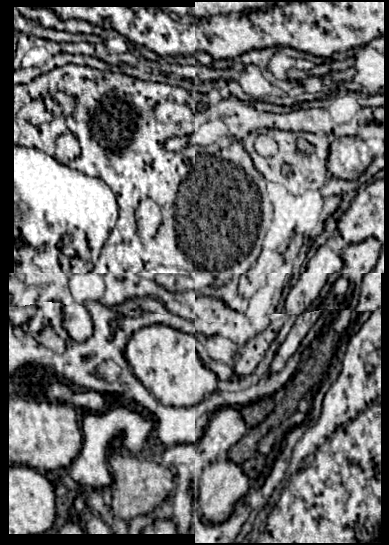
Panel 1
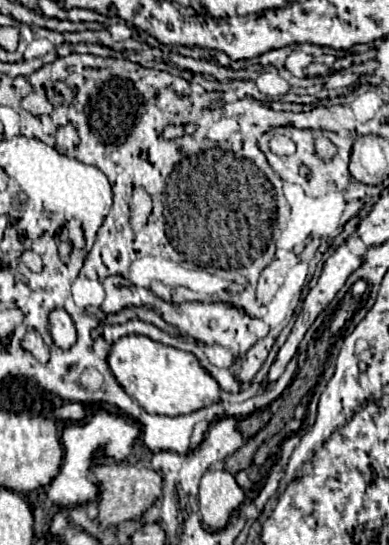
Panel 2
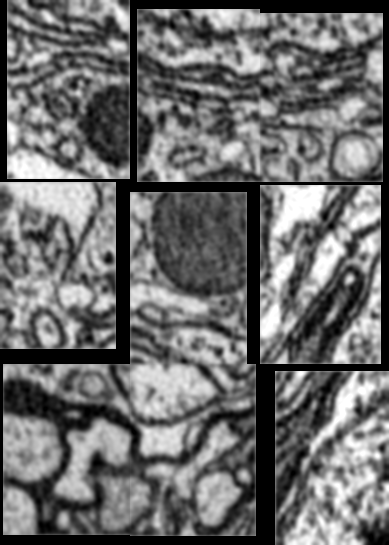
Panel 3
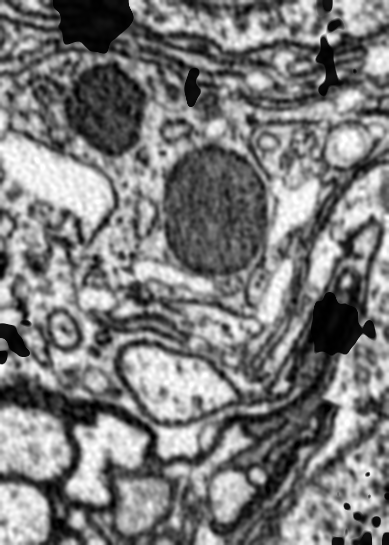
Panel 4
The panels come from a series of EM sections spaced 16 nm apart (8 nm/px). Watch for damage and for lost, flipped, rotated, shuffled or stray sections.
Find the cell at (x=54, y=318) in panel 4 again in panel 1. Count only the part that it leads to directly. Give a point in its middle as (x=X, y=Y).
(x=79, y=324)

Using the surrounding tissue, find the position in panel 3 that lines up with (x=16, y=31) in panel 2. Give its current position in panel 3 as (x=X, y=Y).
(x=17, y=41)

